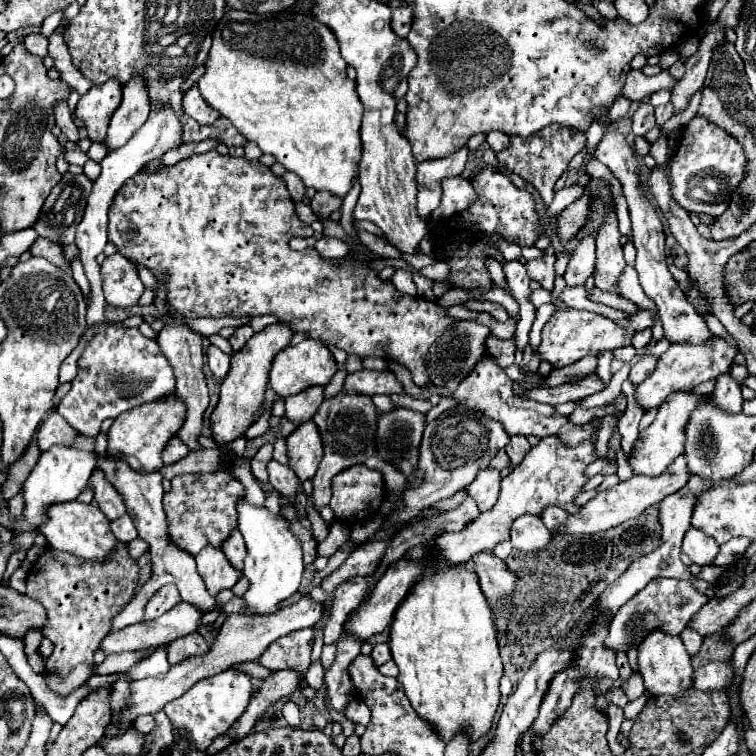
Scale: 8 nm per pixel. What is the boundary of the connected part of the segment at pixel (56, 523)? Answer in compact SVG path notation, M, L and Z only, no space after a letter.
M78 501L50 505L48 507L48 519L44 523L40 523L38 531L46 537L46 541L52 549L68 551L68 553L74 553L76 557L84 557L84 559L104 561L106 555L116 545L116 537L110 531L110 521L106 519L106 515L98 507L78 503Z

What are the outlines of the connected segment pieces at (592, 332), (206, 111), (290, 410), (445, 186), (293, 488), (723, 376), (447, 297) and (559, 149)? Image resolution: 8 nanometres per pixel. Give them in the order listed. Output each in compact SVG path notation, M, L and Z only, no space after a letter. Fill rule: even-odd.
M560 309L544 325L542 343L538 345L536 353L540 355L540 361L548 361L552 367L560 369L560 367L576 363L578 359L582 359L586 355L596 355L596 351L612 351L618 347L626 347L632 343L634 333L638 333L642 329L650 329L652 325L654 325L654 313L650 313L646 309L638 309L636 315L630 317L628 327L620 327L612 319L592 313L592 311Z
M196 85L184 95L182 99L182 109L184 113L188 113L194 121L198 121L200 125L212 125L214 121L218 121L222 115L218 111L214 111L202 97L200 91L196 89Z
M324 387L304 389L304 393L296 393L296 397L286 399L286 419L302 423L304 419L312 419L316 409L324 401Z
M450 177L442 181L442 201L438 211L434 211L432 215L438 219L446 219L452 217L454 213L468 209L474 201L476 201L476 191L472 183L464 177Z
M278 461L268 463L268 475L270 475L270 485L280 495L288 497L292 505L296 505L296 497L300 493L300 481L296 479L296 475L286 465L280 465Z
M730 371L720 373L720 377L716 377L716 387L712 393L716 405L720 405L720 409L724 409L728 413L740 413L742 401L744 401L740 387L742 385L730 377Z
M452 289L446 292L437 303L445 308L452 307L454 305L460 305L468 300L472 299L469 293L464 289Z
M548 125L540 129L540 133L534 133L532 137L518 137L514 135L510 145L498 153L498 161L504 163L504 167L516 175L520 175L524 181L532 183L538 193L542 195L544 203L550 205L554 199L554 185L560 179L560 175L568 169L568 163L576 153L580 153L586 145L586 135L574 129L568 129L566 125Z

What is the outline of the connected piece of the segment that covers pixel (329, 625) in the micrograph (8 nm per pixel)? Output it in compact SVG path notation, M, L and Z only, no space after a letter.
M355 577L355 579L348 579L346 583L338 585L332 591L332 611L330 611L330 619L324 625L324 643L336 643L338 641L348 615L362 601L366 585L370 585L370 577L368 579Z

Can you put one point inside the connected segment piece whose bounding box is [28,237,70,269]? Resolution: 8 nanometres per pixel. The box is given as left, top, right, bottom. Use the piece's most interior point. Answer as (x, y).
(51, 251)

